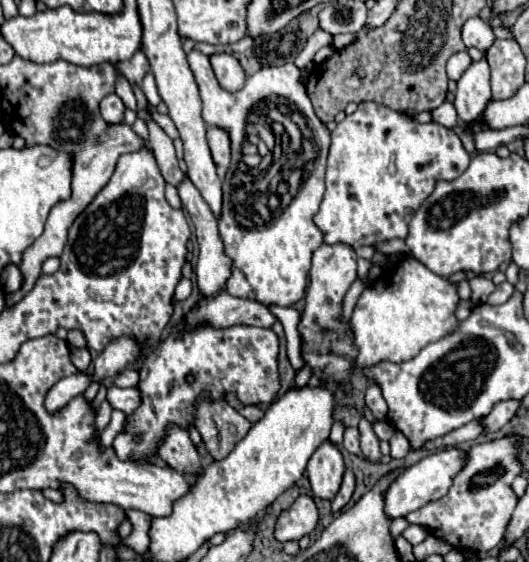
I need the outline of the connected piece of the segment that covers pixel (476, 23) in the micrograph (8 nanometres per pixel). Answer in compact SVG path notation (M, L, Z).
M472 17L462 27L462 41L466 47L476 47L478 51L486 53L488 47L492 47L492 43L496 41L496 35L486 21L482 21L480 17Z

